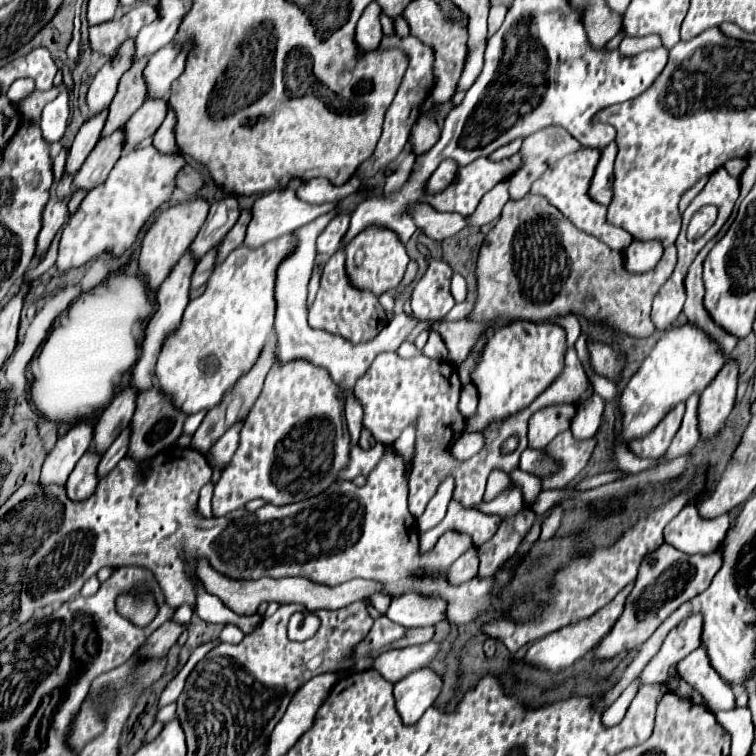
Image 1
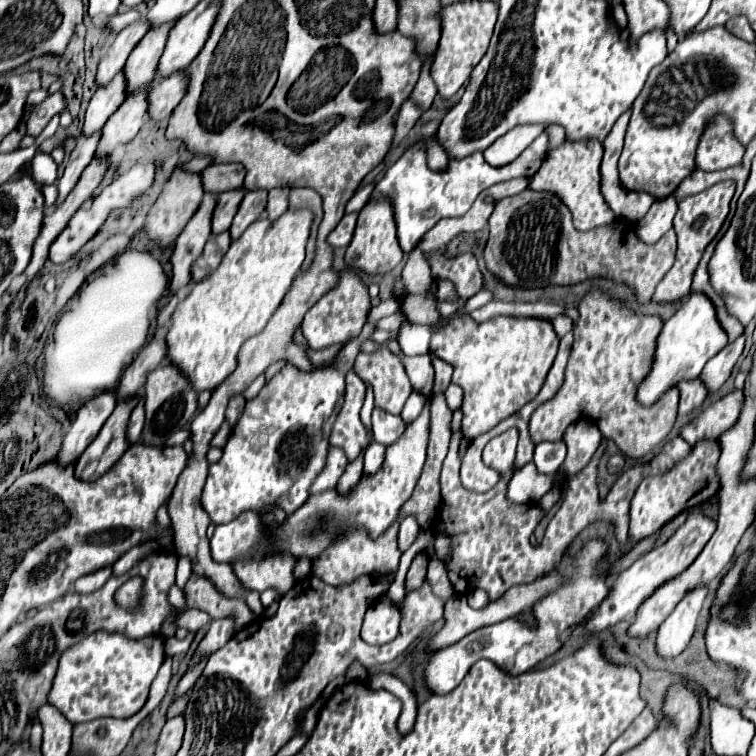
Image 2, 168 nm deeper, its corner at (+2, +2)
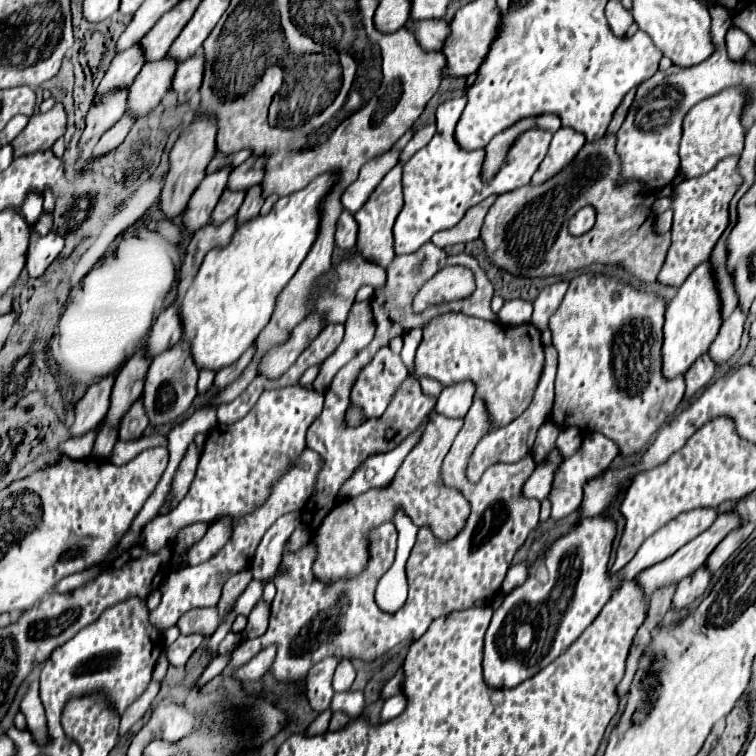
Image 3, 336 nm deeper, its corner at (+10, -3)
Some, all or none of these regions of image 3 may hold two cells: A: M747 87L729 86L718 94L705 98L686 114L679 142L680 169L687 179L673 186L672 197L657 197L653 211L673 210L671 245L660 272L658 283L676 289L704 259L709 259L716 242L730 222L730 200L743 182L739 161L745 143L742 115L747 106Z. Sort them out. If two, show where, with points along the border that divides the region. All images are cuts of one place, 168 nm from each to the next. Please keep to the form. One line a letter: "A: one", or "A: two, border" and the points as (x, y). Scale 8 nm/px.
A: two, border (739, 155), (728, 155), (704, 174), (687, 179)

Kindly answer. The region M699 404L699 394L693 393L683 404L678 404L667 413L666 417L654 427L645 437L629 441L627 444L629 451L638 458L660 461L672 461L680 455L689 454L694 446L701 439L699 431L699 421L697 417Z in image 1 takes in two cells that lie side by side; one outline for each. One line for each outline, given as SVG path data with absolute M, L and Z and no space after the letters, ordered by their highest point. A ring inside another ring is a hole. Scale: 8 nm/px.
M693 393L693 396L689 397L689 400L686 400L684 404L685 413L680 429L674 435L670 448L667 449L664 456L664 461L667 462L680 457L680 455L689 454L699 441L698 439L701 439L697 417L699 394Z
M685 404L676 405L645 437L629 441L629 451L638 458L657 461L664 459L674 435L680 429L684 413Z

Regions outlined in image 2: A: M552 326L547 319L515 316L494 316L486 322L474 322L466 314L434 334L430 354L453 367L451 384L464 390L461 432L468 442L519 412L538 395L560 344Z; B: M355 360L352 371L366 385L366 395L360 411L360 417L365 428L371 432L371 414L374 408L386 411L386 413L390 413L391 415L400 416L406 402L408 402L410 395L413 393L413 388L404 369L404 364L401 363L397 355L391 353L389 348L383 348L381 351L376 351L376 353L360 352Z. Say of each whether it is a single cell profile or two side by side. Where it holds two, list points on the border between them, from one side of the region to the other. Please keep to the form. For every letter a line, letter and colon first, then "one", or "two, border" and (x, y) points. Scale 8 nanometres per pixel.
A: one
B: two, border (365, 383), (367, 382), (373, 390), (373, 405), (375, 407)

